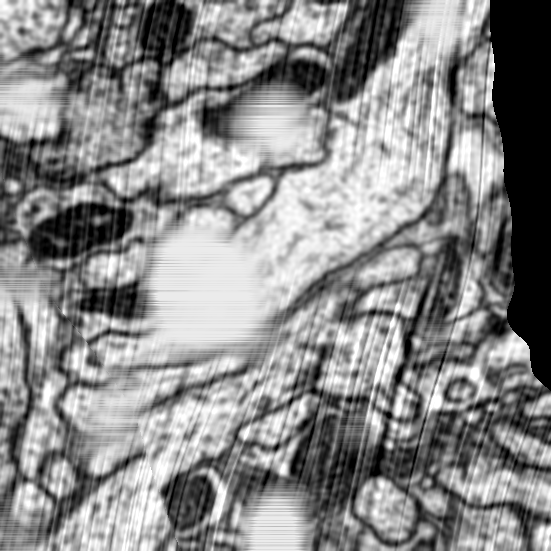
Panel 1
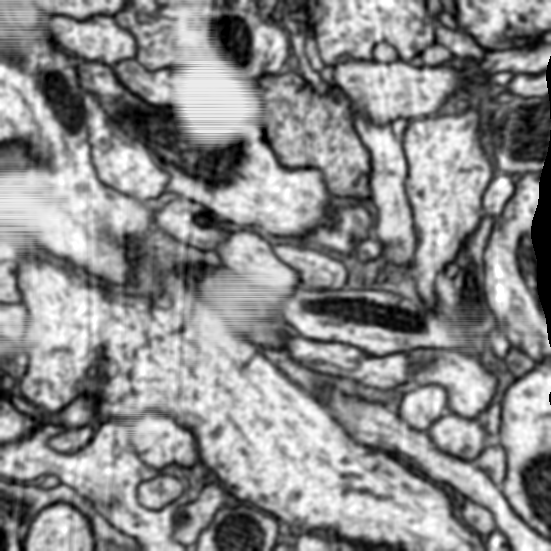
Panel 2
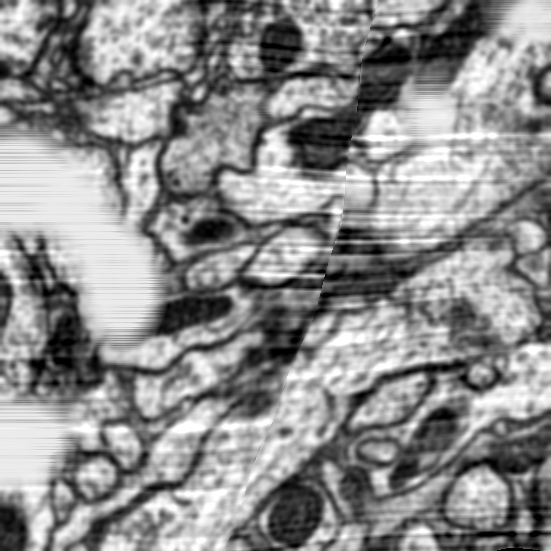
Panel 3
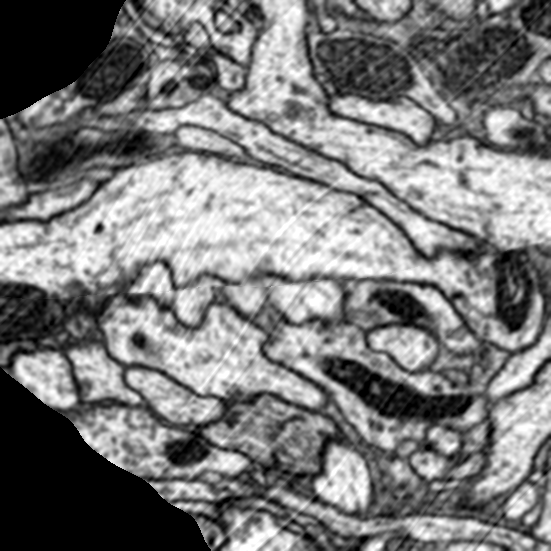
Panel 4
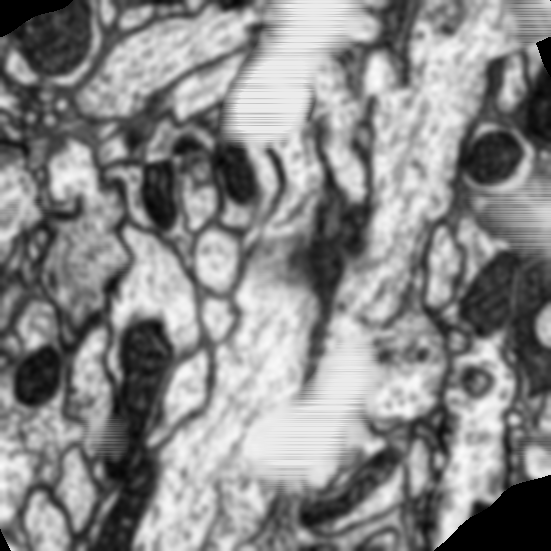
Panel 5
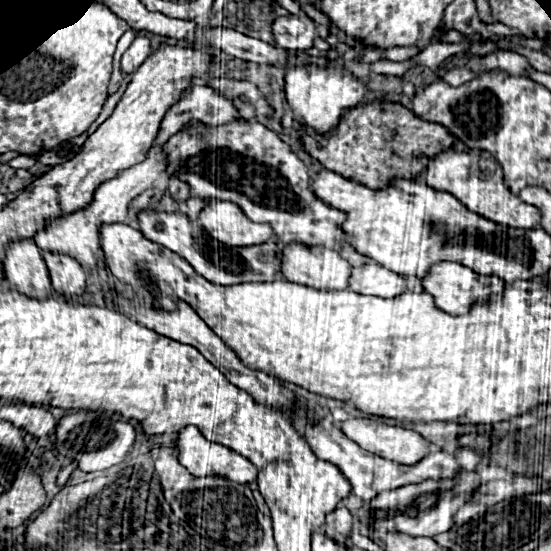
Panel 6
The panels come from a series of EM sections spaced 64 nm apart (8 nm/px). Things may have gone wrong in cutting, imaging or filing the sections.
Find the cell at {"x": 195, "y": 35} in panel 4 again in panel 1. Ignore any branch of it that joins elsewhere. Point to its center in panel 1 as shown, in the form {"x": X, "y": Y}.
{"x": 463, "y": 353}

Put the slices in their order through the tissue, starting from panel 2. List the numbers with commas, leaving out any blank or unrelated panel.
2, 3, 5, 1, 6, 4

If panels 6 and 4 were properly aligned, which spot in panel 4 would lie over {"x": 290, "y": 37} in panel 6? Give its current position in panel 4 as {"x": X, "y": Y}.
{"x": 374, "y": 548}

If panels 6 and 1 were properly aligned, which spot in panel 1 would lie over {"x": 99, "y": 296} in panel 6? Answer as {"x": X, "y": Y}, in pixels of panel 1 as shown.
{"x": 97, "y": 473}

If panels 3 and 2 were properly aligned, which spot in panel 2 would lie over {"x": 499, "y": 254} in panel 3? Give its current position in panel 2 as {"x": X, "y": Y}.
{"x": 45, "y": 303}

